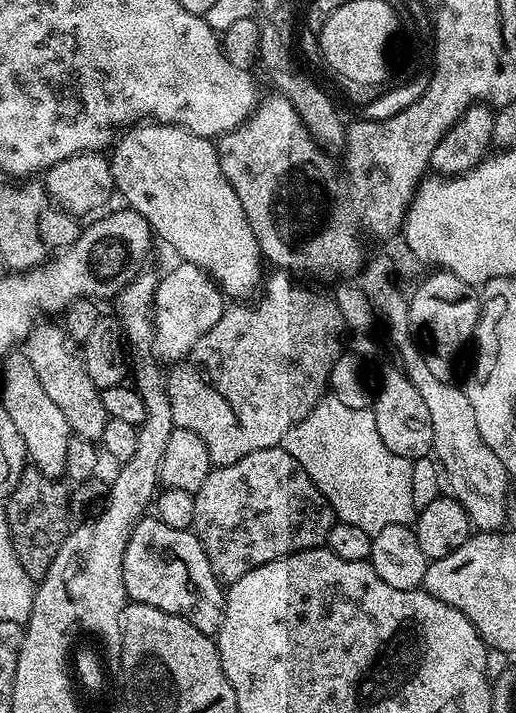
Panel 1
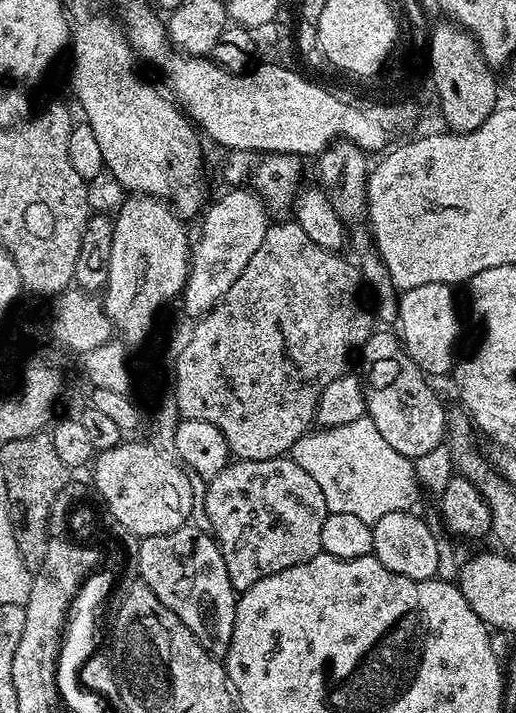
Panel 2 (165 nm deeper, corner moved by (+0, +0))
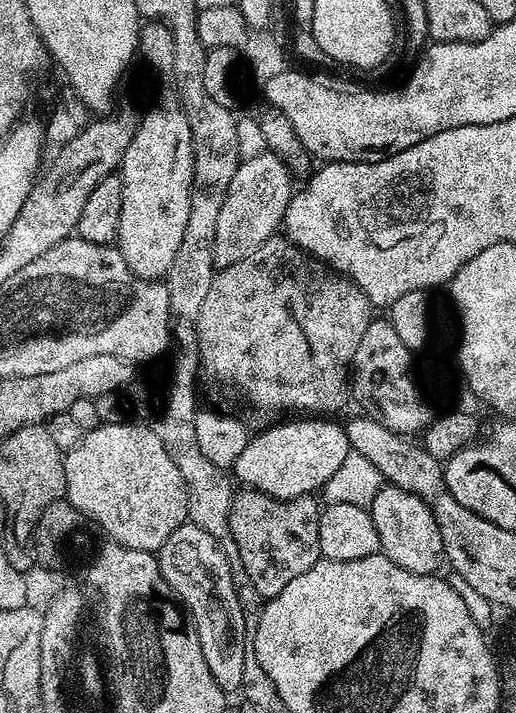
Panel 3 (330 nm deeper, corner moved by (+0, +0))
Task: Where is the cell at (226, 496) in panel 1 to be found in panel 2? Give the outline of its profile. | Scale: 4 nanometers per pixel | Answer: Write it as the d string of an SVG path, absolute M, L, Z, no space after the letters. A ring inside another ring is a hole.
M282 455L278 458L266 458L265 460L236 460L235 462L229 462L214 479L207 481L205 488L208 489L203 489L202 495L204 497L206 518L210 518L210 535L216 541L216 545L220 547L222 562L226 562L226 574L230 574L230 582L237 593L250 590L250 586L254 586L254 582L258 582L270 574L278 574L282 570L290 570L290 566L298 566L302 562L310 562L310 558L321 555L322 522L326 522L329 510L326 506L326 500L323 498L321 487L294 459L289 458L287 455Z

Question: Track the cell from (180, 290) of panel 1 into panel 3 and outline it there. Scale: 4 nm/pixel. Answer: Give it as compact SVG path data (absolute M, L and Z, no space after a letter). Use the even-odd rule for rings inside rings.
M270 151L258 154L258 158L241 160L230 190L226 190L226 202L218 217L218 231L214 233L214 262L217 269L234 266L242 258L250 258L271 236L277 235L283 225L288 203L294 195L294 176L283 161Z

